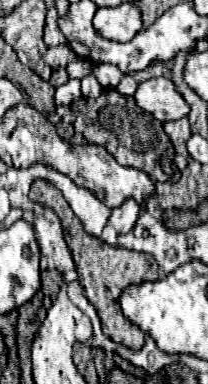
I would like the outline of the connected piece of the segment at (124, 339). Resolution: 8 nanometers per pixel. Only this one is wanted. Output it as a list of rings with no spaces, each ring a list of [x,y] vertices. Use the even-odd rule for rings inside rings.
[[[37,179],[31,185],[29,199],[43,205],[43,207],[53,209],[59,215],[59,219],[63,223],[63,231],[65,231],[65,241],[73,253],[73,261],[75,261],[75,267],[79,273],[79,283],[85,289],[85,297],[89,299],[89,303],[97,309],[97,315],[101,319],[101,327],[103,327],[105,335],[109,339],[113,339],[115,343],[129,347],[131,351],[139,351],[145,343],[145,333],[137,325],[133,325],[131,321],[127,321],[123,317],[119,297],[121,297],[121,291],[129,285],[141,285],[145,281],[157,281],[159,279],[157,261],[147,253],[111,247],[101,239],[93,239],[91,235],[85,235],[85,229],[81,227],[81,223],[77,223],[77,217],[73,215],[69,203],[63,199],[63,195],[51,183],[47,183],[43,179]]]

